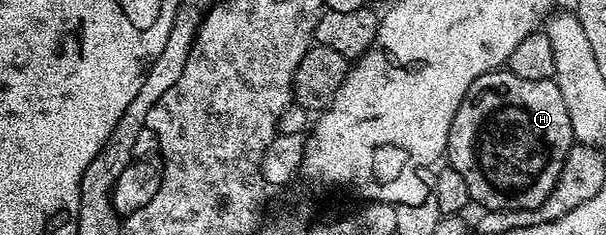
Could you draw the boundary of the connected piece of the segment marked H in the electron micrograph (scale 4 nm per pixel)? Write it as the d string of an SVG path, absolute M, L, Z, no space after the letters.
M496 70L476 78L457 106L445 160L465 178L472 201L483 210L525 210L549 198L572 143L569 112L554 79L517 78L512 72Z

